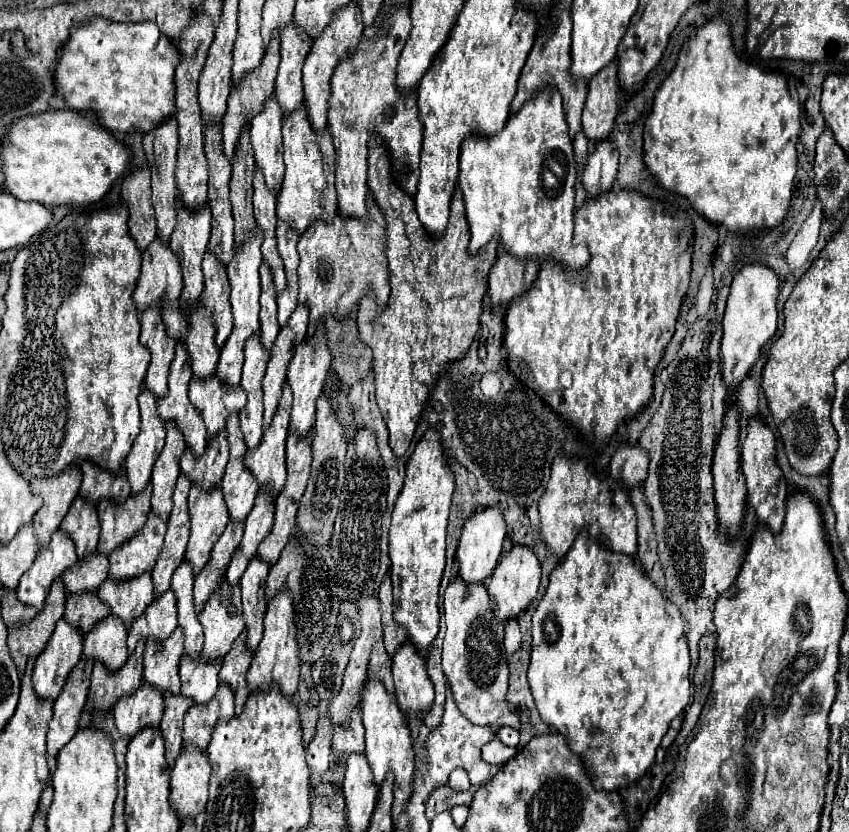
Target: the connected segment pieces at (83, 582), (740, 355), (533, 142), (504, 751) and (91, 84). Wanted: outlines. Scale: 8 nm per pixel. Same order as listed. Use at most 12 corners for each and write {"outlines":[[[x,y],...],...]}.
{"outlines":[[[108,557],[78,559],[64,571],[68,593],[96,591],[108,577]],[[744,265],[726,301],[722,377],[730,393],[776,333],[780,277]],[[544,87],[462,143],[470,253],[588,263],[574,145]],[[492,739],[482,747],[482,759],[504,765],[518,753],[516,747]],[[156,23],[72,27],[54,83],[104,129],[174,111],[176,45]]]}

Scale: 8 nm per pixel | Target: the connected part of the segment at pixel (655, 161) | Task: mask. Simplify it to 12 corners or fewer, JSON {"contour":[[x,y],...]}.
{"contour":[[682,45],[644,163],[728,231],[776,227],[798,161],[796,79]]}

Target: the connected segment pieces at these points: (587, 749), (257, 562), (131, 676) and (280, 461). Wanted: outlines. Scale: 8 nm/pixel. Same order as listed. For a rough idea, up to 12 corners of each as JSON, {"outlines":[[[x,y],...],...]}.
{"outlines":[[[588,531],[532,615],[528,683],[596,789],[690,703],[680,609]],[[254,555],[240,579],[248,647],[262,637],[268,563]],[[142,639],[118,671],[94,663],[90,699],[112,709],[140,687]],[[292,391],[264,431],[246,467],[278,495],[286,481],[286,433]]]}

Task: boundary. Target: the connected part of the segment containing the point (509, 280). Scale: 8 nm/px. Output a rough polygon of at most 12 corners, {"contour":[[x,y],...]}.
{"contour":[[500,251],[488,281],[492,305],[506,311],[532,285],[536,263]]}

